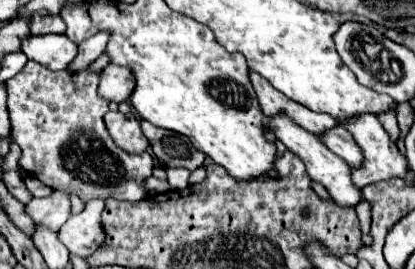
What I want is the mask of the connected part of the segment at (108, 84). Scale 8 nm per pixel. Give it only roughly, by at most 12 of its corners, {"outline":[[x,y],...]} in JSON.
{"outline":[[108,65],[102,71],[100,95],[122,103],[136,81],[132,69]]}

